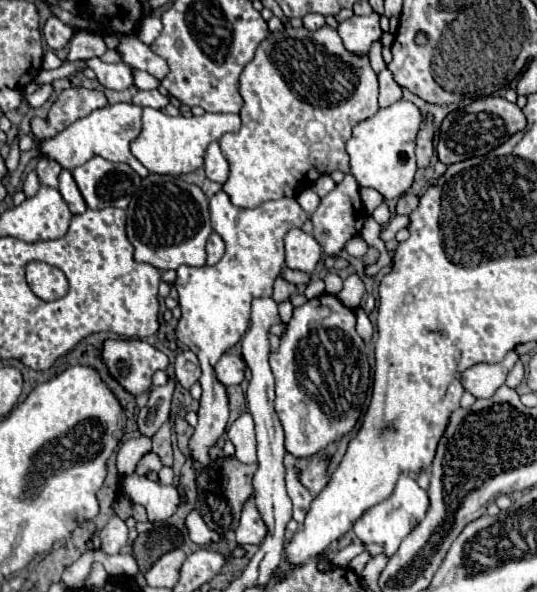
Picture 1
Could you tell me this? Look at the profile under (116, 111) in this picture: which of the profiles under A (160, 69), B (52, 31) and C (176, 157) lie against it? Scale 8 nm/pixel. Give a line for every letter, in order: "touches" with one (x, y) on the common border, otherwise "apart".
A: apart
B: apart
C: touches (134, 140)

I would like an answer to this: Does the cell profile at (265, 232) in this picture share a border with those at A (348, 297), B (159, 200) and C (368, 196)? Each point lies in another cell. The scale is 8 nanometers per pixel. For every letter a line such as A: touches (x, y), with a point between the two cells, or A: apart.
A: apart
B: touches (209, 215)
C: apart

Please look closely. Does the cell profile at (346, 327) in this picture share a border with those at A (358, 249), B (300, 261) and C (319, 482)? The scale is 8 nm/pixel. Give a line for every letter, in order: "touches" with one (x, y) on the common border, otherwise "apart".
A: apart
B: apart
C: touches (317, 453)

